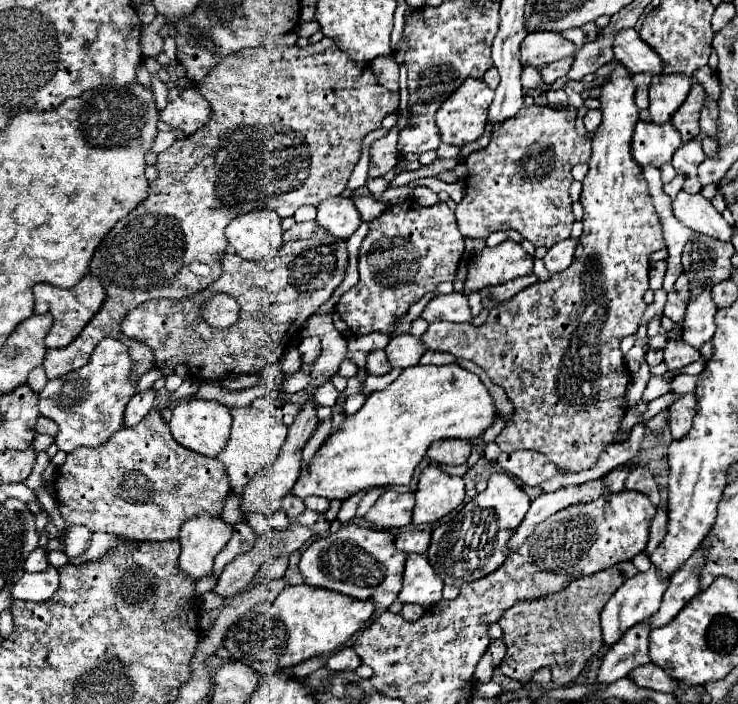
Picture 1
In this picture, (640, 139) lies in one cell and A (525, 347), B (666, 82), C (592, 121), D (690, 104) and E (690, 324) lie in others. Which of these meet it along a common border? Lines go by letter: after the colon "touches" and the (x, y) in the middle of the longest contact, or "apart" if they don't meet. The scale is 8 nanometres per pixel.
A: touches (630, 145)
B: touches (661, 123)
C: apart
D: touches (677, 130)
E: apart

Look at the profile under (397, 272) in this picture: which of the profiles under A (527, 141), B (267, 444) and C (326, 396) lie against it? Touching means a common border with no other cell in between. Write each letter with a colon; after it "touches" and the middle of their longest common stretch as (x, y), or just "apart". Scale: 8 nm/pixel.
A: touches (457, 225)
B: apart
C: apart

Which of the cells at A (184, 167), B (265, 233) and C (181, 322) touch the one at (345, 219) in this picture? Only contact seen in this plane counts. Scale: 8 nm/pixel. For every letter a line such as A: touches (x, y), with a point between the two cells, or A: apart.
A: touches (329, 196)
B: apart
C: touches (329, 231)

